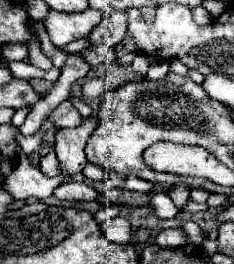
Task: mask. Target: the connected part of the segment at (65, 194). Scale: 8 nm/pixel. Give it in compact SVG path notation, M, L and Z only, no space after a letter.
M70 181L70 183L58 185L54 189L54 197L62 201L94 201L98 199L98 193L92 187L88 187L86 183Z

